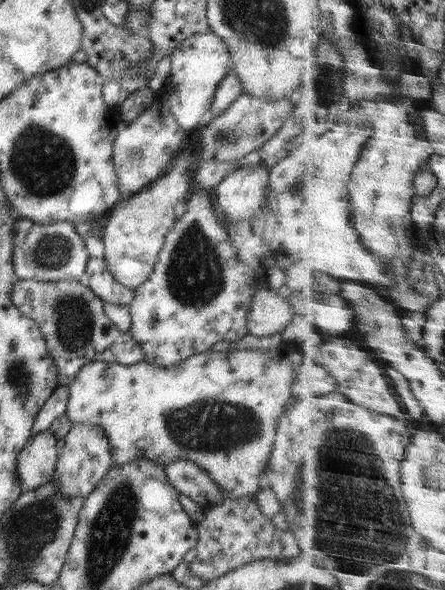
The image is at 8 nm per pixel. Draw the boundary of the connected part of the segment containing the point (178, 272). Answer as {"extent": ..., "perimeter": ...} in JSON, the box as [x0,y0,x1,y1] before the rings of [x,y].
{"extent":[128,189,274,369],"perimeter":[[[212,189],[193,191],[187,198],[186,212],[180,219],[175,221],[175,224],[166,234],[165,242],[158,254],[158,261],[153,265],[153,270],[150,272],[148,279],[135,287],[133,299],[130,301],[130,305],[128,305],[131,315],[131,328],[129,330],[131,331],[132,339],[142,347],[142,353],[144,353],[144,359],[142,359],[142,361],[144,361],[144,363],[156,365],[156,367],[164,367],[164,369],[176,367],[176,365],[180,365],[182,361],[186,361],[186,358],[192,357],[192,355],[200,355],[200,353],[211,351],[212,347],[218,345],[220,342],[228,344],[240,340],[248,332],[247,314],[251,306],[250,303],[253,301],[259,287],[273,285],[274,277],[270,272],[264,269],[254,270],[239,261],[236,250],[231,246],[225,226],[222,224],[222,217],[219,208],[214,203]]]}

